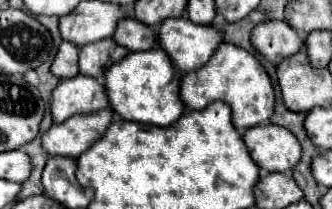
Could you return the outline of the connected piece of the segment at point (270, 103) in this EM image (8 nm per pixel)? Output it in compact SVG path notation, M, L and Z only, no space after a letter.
M220 44L212 60L208 60L200 70L188 72L182 76L180 96L190 110L202 110L208 104L222 100L232 108L232 120L236 130L244 134L248 128L258 124L270 124L274 112L274 86L264 66L244 48L234 44Z

